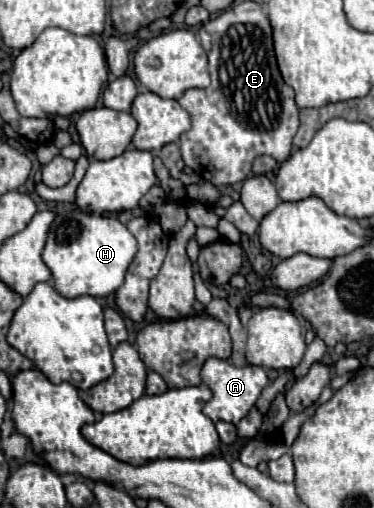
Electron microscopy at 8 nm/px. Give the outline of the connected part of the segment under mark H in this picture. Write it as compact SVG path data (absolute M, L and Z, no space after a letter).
M50 203L50 209L56 213L56 219L50 227L42 259L52 271L56 291L68 299L80 295L106 297L114 293L122 285L126 269L136 255L138 245L134 235L116 215L86 213L70 203Z

